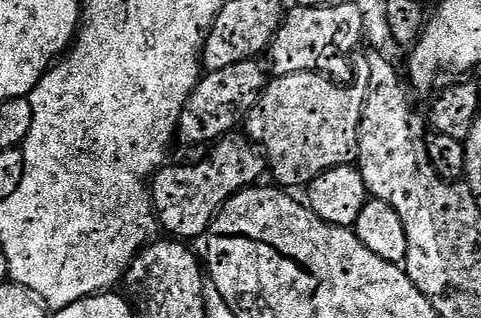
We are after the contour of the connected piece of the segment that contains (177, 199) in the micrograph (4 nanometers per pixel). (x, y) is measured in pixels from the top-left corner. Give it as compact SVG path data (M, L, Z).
M223 139L212 149L215 150L196 165L187 165L184 169L163 167L158 170L159 194L155 197L154 212L157 214L158 224L160 221L171 232L168 234L172 238L202 238L224 202L232 194L244 188L243 157L239 154L238 147L231 142L231 139Z

